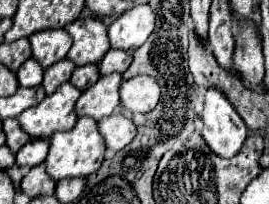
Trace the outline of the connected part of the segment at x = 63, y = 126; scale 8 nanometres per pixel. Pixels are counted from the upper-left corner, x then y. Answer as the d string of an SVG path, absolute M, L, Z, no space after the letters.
M69 81L63 83L53 95L47 95L37 107L23 111L19 123L31 137L51 137L57 131L69 131L77 123L75 101L81 91Z

